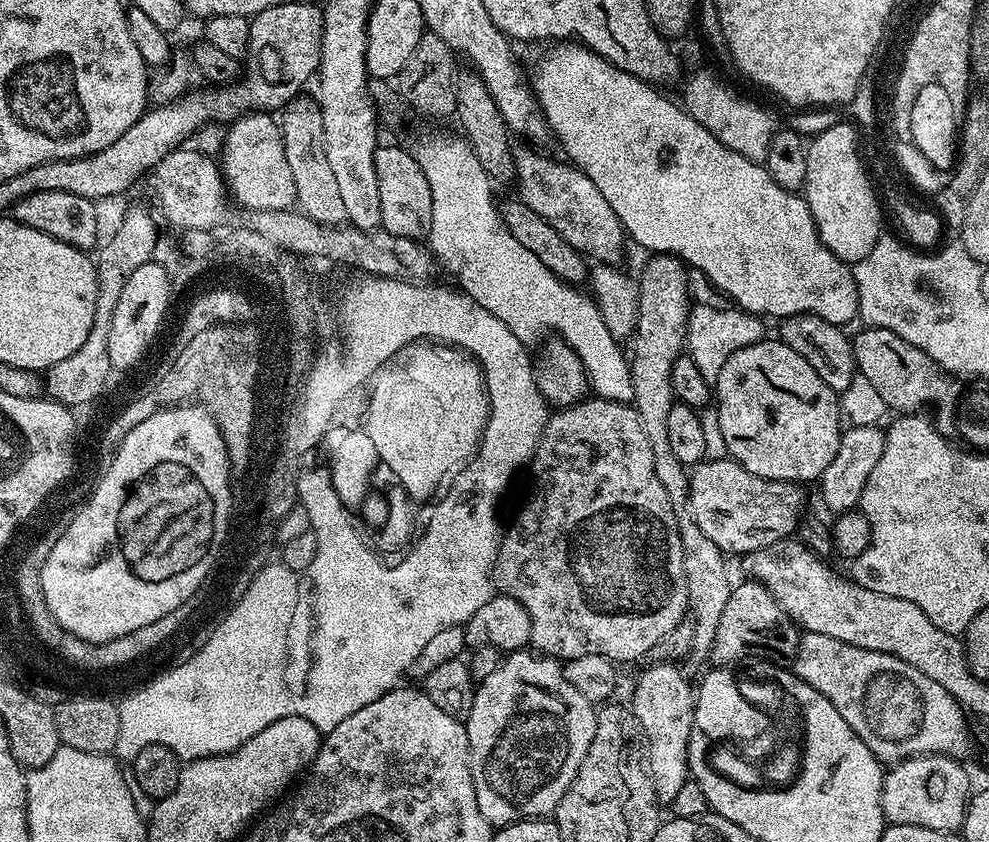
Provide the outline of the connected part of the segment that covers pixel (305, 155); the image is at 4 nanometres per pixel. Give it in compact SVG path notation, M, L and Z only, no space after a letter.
M301 94L288 103L282 116L284 120L279 121L280 133L284 139L290 174L294 174L294 190L299 211L319 224L343 225L348 215L326 155L326 130L322 130L319 103L313 97L311 100L308 94Z

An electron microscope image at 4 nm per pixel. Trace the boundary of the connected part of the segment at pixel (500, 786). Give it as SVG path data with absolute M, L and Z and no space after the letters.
M521 650L519 652L507 653L501 659L498 670L490 674L490 678L479 681L476 685L474 702L470 706L466 717L466 727L468 729L468 753L472 763L472 777L474 778L474 794L478 798L478 810L482 810L482 818L486 818L493 826L503 826L506 824L517 824L520 820L534 820L537 818L548 818L553 815L562 802L562 794L574 782L574 774L578 774L578 766L582 766L582 758L590 750L590 742L594 738L596 729L597 709L594 704L583 697L581 690L572 686L564 676L564 669L561 661L553 660L550 656L542 656L535 650Z

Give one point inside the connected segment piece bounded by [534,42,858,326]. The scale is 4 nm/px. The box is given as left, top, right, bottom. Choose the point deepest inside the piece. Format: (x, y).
(677, 191)

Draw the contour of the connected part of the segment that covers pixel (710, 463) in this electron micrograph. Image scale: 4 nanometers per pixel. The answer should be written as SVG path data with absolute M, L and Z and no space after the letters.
M731 458L705 459L691 469L686 508L698 530L702 530L714 546L726 554L747 554L759 548L769 548L779 540L787 540L801 527L804 491L801 485L785 480L758 478Z

